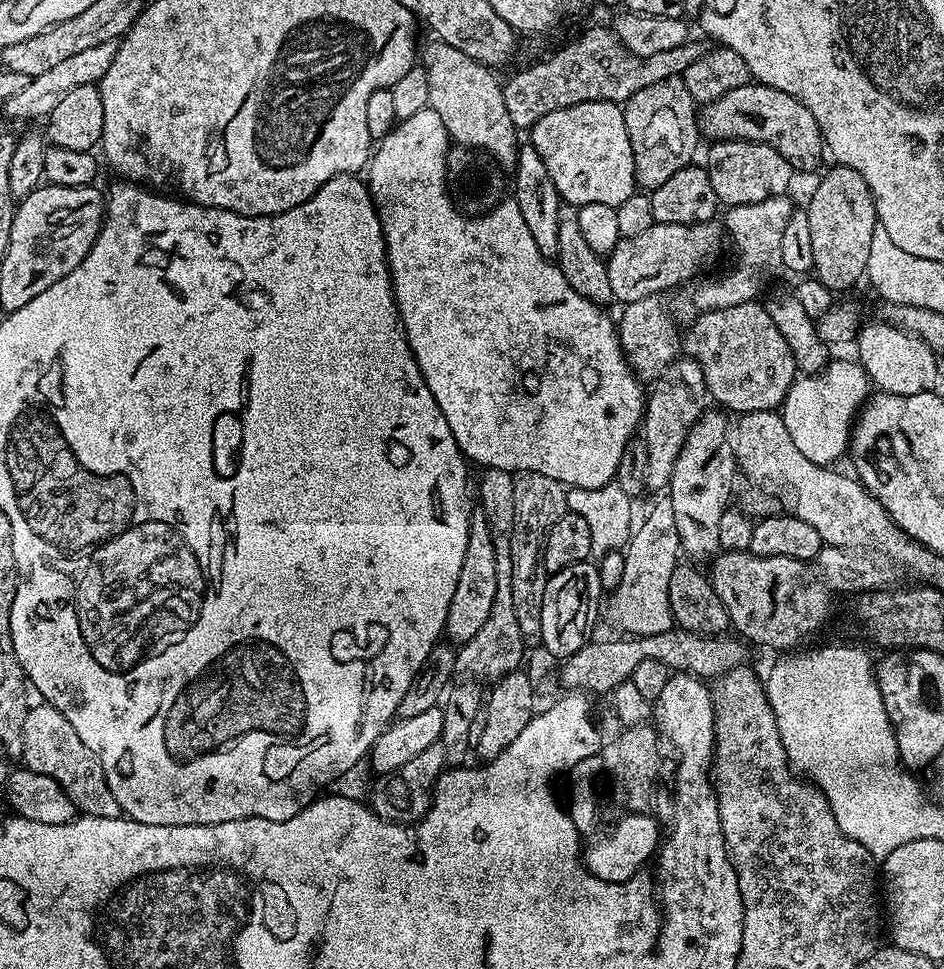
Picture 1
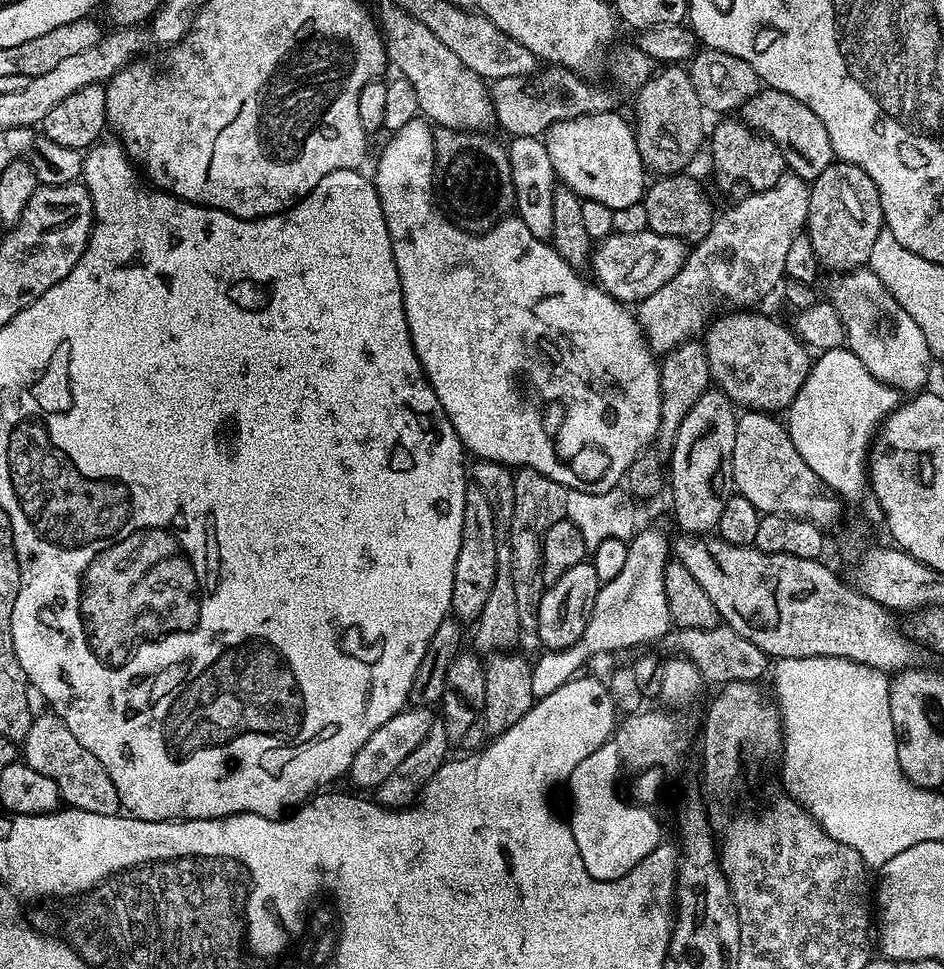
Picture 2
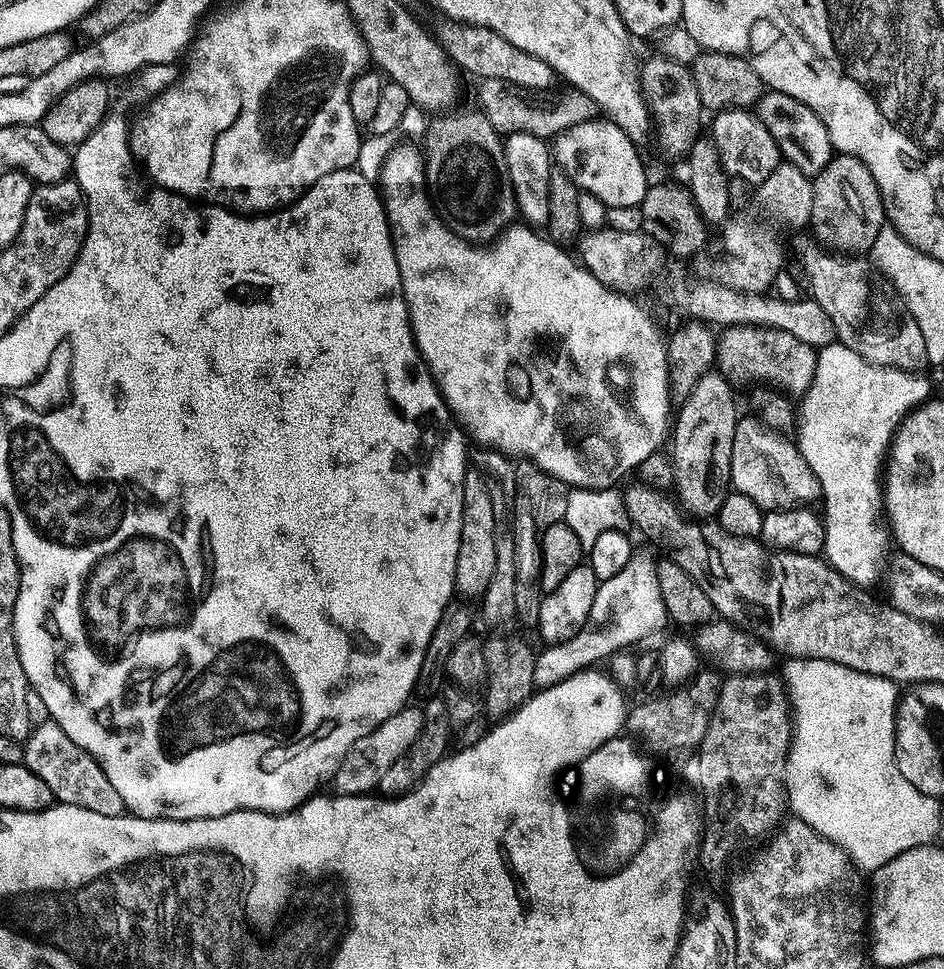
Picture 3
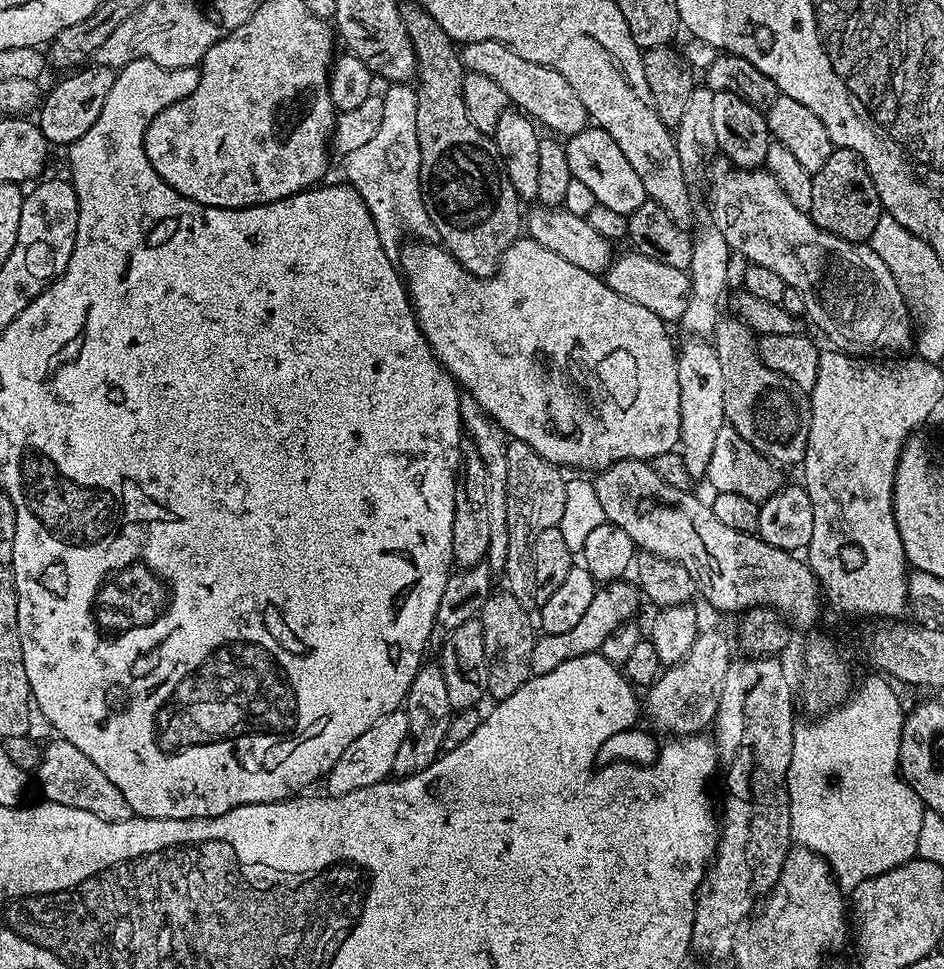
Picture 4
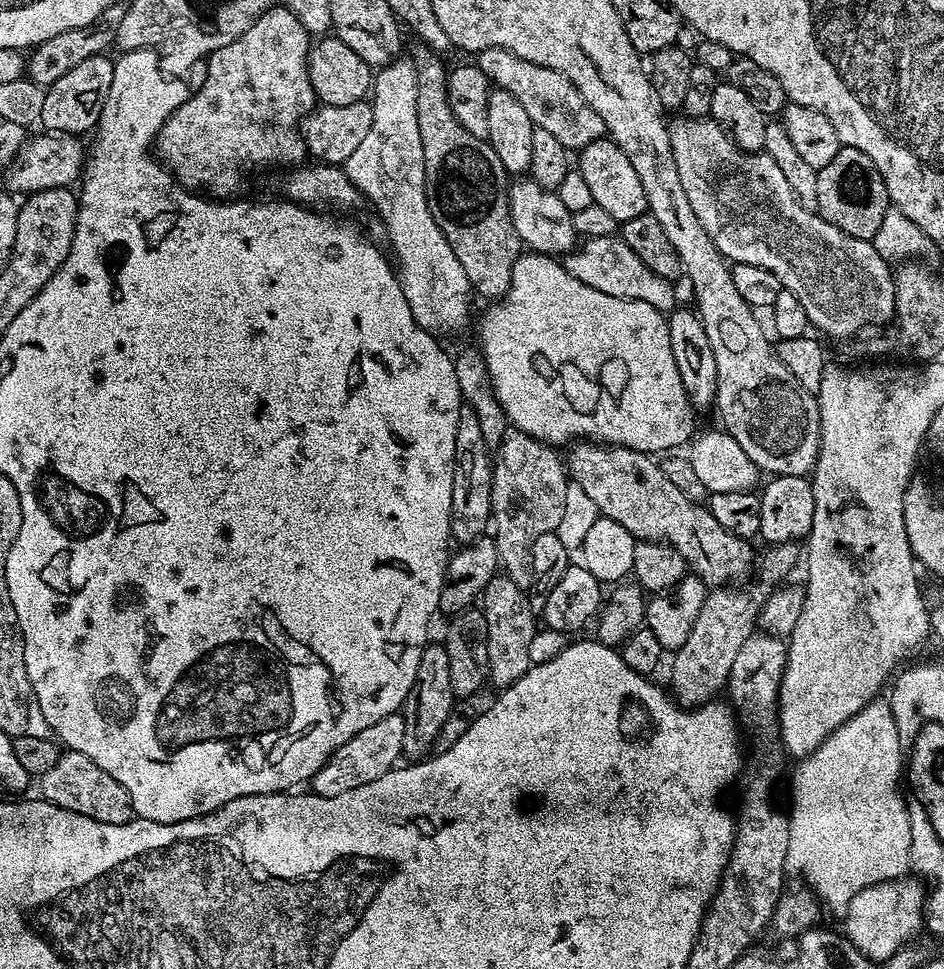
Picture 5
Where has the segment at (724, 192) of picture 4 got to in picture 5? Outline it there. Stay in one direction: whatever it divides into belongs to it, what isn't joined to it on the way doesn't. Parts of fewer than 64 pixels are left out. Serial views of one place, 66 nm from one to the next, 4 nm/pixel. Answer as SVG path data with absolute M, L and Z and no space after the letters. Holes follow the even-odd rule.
M684 114L677 115L676 117L678 117L677 120L674 120L674 118L668 120L668 133L670 134L670 146L674 150L674 164L678 166L678 176L682 178L682 188L686 190L686 198L690 198L690 206L693 208L694 214L698 214L698 222L702 222L706 234L710 234L714 246L718 246L718 250L725 258L736 266L748 264L750 267L760 267L764 271L772 272L776 276L777 281L787 291L796 295L798 302L802 302L802 306L806 306L806 314L808 315L811 327L813 329L821 328L828 336L858 335L857 337L859 337L865 331L863 328L867 324L884 326L895 317L896 282L894 272L890 267L889 261L880 257L878 250L874 250L872 241L854 238L850 234L838 230L838 226L830 226L830 222L823 220L819 212L800 201L794 194L794 190L790 190L790 182L786 178L784 171L779 168L778 162L774 162L774 158L770 158L767 152L763 150L759 152L744 152L732 141L732 137L728 135L727 130L719 122L711 118L689 118Z

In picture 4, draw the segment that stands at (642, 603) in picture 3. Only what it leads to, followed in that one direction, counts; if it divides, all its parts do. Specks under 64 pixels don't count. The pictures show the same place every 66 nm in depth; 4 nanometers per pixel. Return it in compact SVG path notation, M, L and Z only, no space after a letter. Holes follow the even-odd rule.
M619 580L607 583L604 587L597 589L594 598L591 599L589 609L582 614L582 619L577 626L566 634L543 633L536 639L534 651L531 655L531 670L533 675L541 676L557 669L563 662L570 658L581 657L584 653L597 652L606 638L615 635L620 627L631 621L638 604L641 604L639 589L633 583Z

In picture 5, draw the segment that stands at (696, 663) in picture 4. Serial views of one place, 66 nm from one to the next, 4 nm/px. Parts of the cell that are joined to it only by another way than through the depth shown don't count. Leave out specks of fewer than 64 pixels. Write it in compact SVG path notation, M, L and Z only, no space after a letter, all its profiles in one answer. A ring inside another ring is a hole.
M777 544L767 549L764 557L759 557L755 569L756 584L745 583L743 586L716 586L702 602L702 611L694 621L694 630L690 638L675 649L672 660L671 695L677 704L685 709L695 708L709 700L719 697L728 682L731 666L738 650L752 632L757 631L760 611L773 591L789 579L796 559L801 559L802 552L796 544Z

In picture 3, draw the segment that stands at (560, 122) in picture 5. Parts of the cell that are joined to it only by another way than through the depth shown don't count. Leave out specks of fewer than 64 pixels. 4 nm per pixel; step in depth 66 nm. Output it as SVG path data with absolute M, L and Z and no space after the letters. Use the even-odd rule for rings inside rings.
M455 22L447 25L449 28L444 32L442 47L447 59L462 71L469 72L480 80L501 80L512 85L517 90L529 88L532 92L540 92L543 88L548 88L554 81L554 73L546 62L518 50L510 42L506 42L498 34L486 31L484 28L474 28L471 26L461 26Z

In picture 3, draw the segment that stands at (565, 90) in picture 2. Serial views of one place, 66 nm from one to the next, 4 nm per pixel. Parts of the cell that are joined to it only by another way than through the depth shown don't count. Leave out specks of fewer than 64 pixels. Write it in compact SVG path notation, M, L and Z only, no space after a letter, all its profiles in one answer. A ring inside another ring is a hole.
M480 80L478 86L480 89L476 92L476 100L480 103L477 104L479 111L483 112L486 122L490 122L490 126L494 126L494 130L501 134L525 132L534 134L534 138L551 141L570 126L578 126L590 119L590 101L577 91L573 91L572 96L566 97L561 104L556 104L553 108L543 108L540 104L523 100L520 97L523 95L517 89L501 80Z

